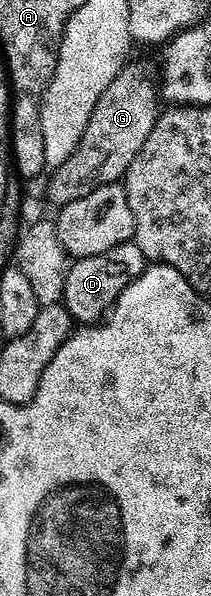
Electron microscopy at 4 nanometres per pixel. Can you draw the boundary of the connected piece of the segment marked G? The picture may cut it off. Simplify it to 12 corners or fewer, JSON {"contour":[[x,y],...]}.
{"contour":[[124,64],[77,150],[51,174],[55,206],[120,183],[155,128],[161,88]]}

